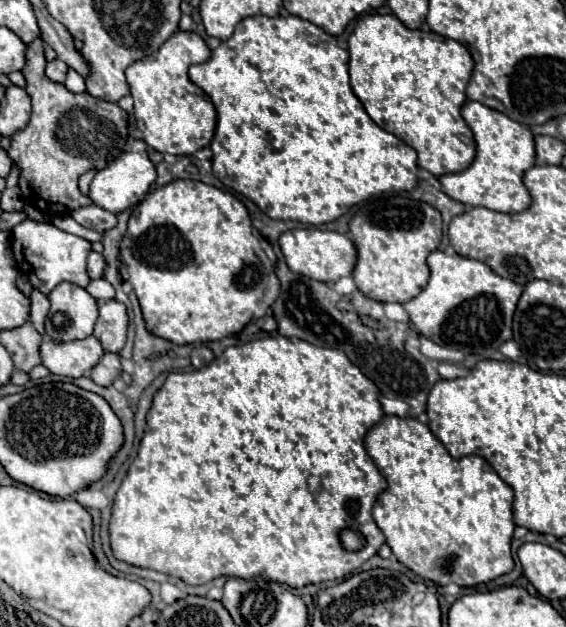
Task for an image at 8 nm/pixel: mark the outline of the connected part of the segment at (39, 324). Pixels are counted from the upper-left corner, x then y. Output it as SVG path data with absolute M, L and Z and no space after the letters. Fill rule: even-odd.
M33 290L31 292L31 324L37 328L37 332L43 334L43 322L45 322L45 316L49 312L49 300L47 300L47 294L39 292L39 290Z

